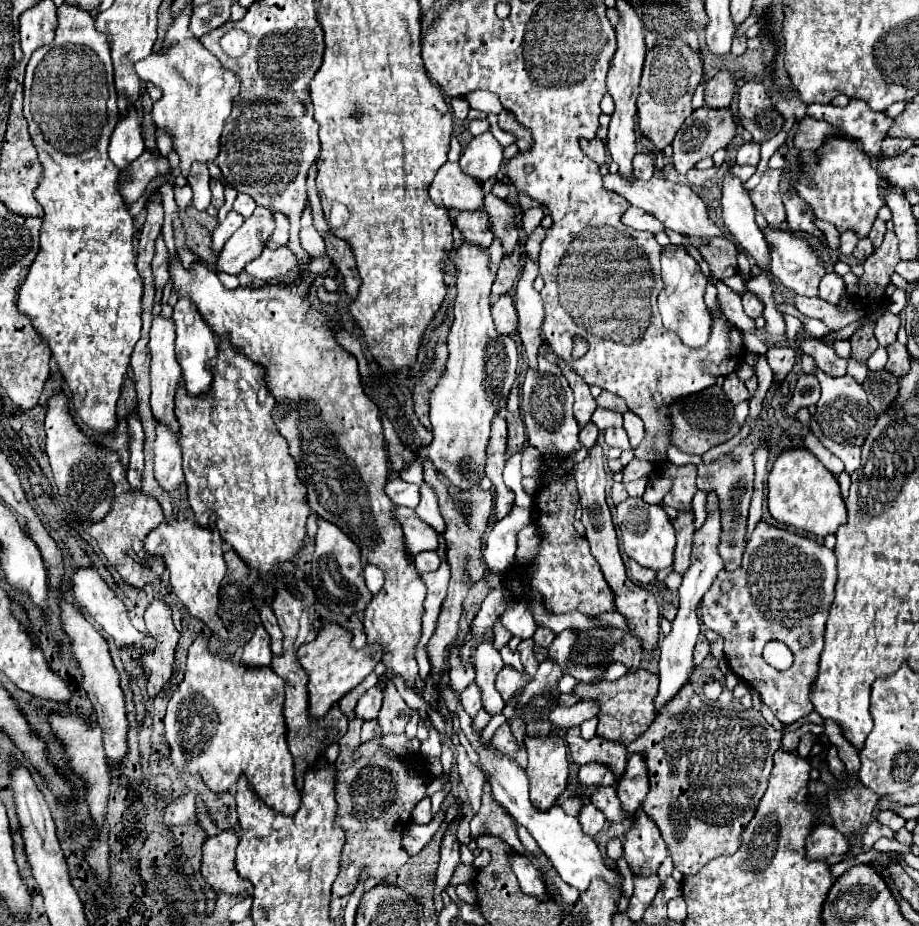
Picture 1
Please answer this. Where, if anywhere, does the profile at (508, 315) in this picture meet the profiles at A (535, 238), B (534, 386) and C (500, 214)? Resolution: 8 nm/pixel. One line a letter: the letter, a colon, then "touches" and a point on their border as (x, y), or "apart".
A: apart
B: apart
C: apart

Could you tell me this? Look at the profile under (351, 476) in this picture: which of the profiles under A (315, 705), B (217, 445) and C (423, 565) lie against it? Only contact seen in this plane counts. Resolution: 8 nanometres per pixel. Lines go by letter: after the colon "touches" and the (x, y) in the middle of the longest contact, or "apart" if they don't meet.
A: touches (380, 648)
B: touches (273, 417)
C: touches (415, 566)

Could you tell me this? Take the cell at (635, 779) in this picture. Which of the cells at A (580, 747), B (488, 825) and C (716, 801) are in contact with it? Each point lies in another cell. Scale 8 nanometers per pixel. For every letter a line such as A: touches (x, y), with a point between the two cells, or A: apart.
A: touches (625, 770)
B: apart
C: touches (648, 773)

